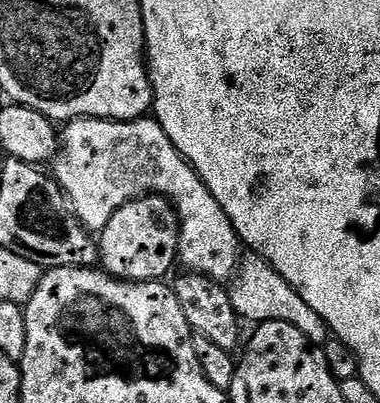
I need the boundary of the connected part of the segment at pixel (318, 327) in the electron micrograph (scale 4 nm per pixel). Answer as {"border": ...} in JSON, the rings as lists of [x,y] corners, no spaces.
{"border":[[[250,253],[241,260],[228,290],[235,313],[239,320],[247,324],[284,321],[288,325],[296,325],[296,329],[300,329],[300,333],[304,333],[304,337],[308,337],[316,345],[325,344],[331,338],[332,332],[320,313],[316,313],[316,309],[312,309],[312,305],[308,305],[308,301],[304,301],[304,297],[300,297],[300,293],[296,293],[296,289],[292,289],[292,285],[288,285],[288,281],[284,281],[280,273],[276,273],[276,269],[272,269],[270,262],[259,255]]]}

